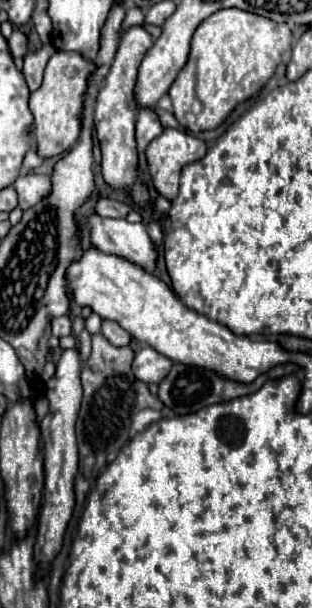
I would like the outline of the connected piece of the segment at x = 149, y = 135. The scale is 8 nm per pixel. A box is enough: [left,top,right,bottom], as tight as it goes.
[135,107,163,153]

